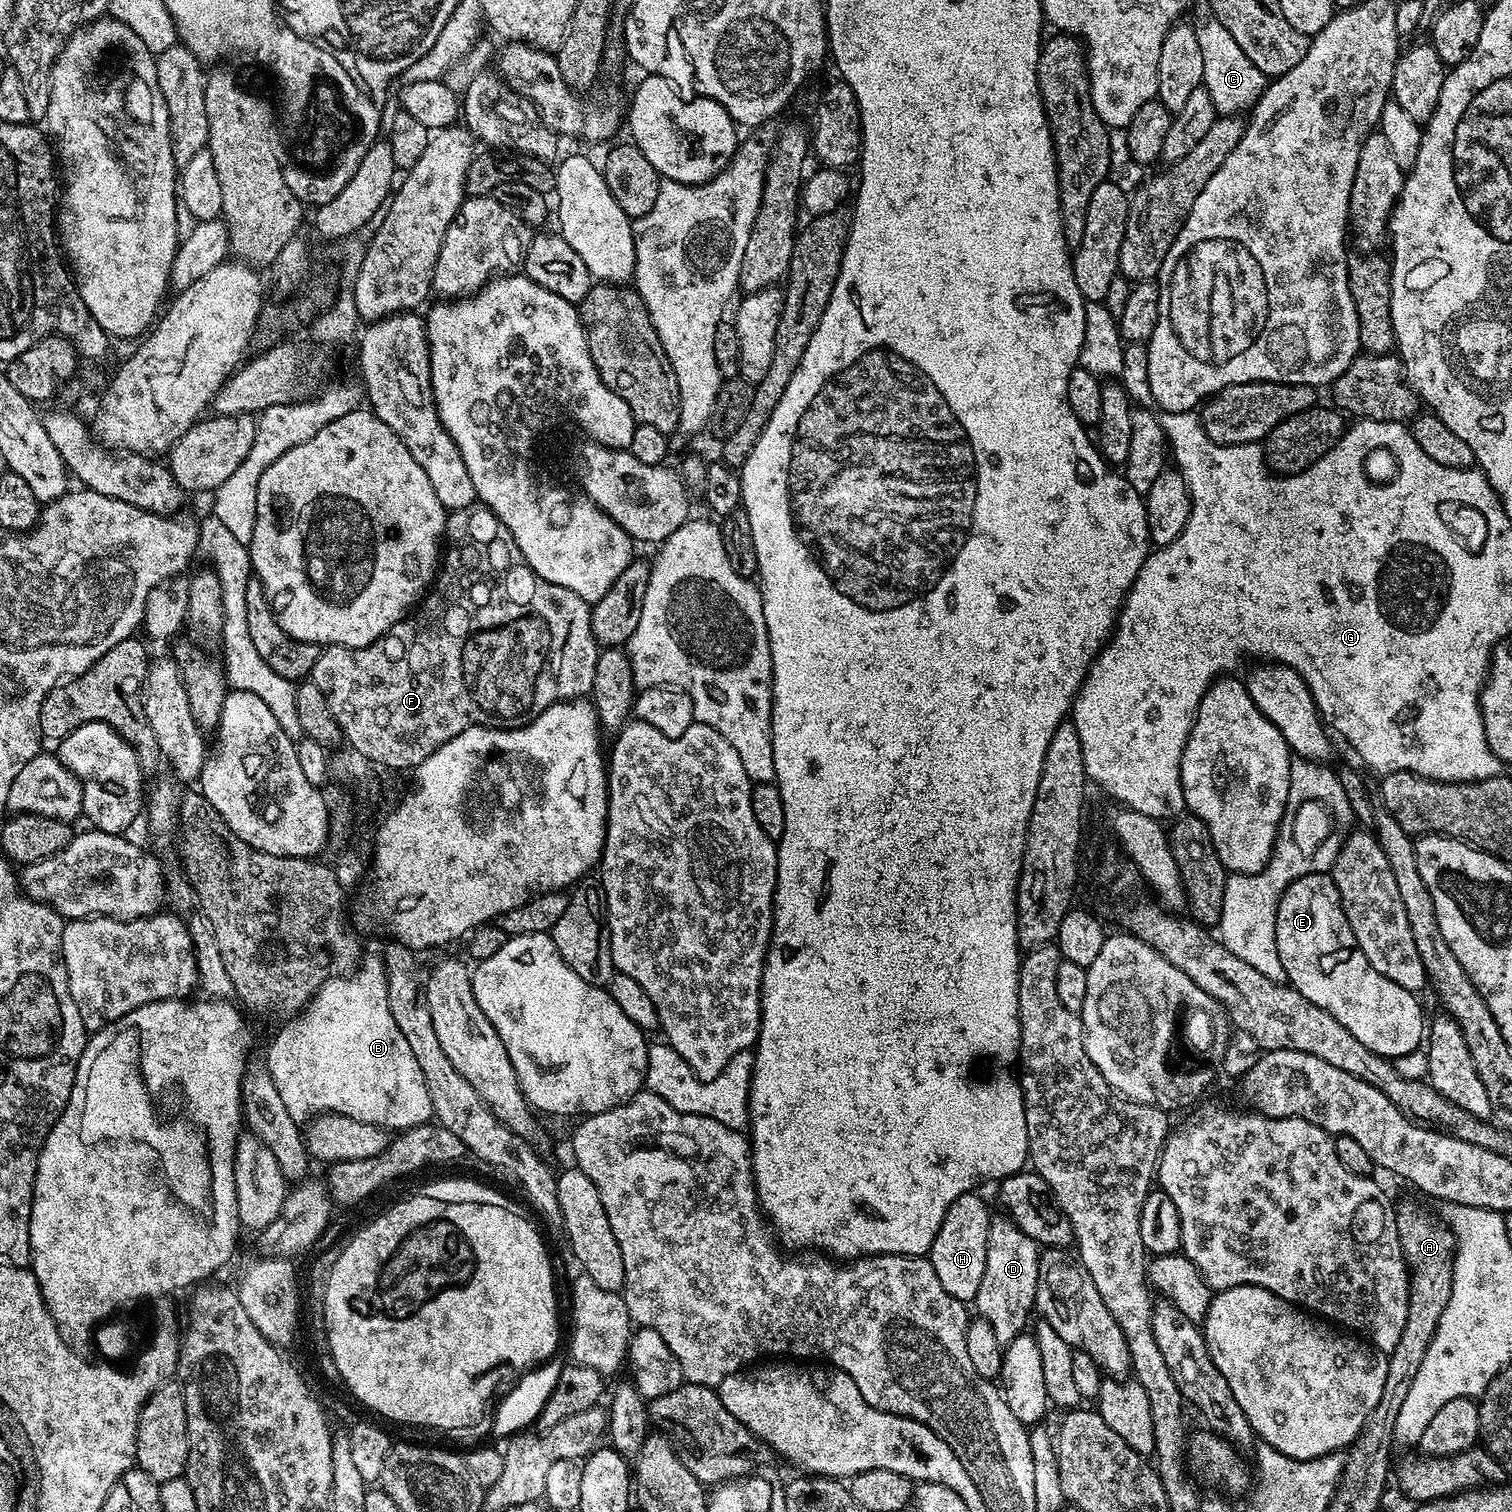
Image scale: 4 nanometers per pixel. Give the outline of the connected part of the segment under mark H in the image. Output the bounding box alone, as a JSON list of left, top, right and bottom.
[930,1191,988,1302]

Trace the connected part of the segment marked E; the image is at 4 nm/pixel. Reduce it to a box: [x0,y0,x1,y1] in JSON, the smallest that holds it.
[1276,872,1426,1058]

